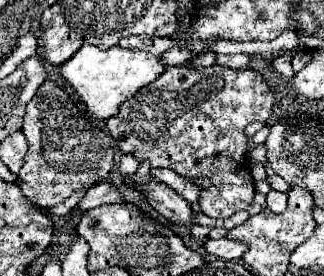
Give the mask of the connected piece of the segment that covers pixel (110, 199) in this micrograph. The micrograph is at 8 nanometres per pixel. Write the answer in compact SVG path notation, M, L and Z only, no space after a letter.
M99 182L87 190L85 198L79 202L79 210L85 212L85 210L97 208L101 204L115 204L115 202L125 202L123 194L115 186L111 186L107 182Z

